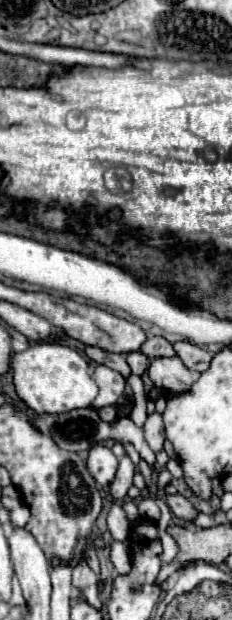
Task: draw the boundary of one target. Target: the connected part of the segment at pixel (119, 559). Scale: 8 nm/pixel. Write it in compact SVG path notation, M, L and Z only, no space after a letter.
M118 540L110 542L110 560L118 570L118 574L126 574L130 570L130 556L124 542L118 542Z

